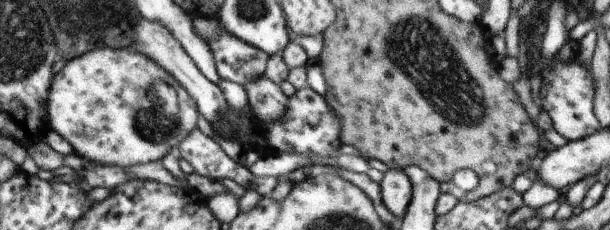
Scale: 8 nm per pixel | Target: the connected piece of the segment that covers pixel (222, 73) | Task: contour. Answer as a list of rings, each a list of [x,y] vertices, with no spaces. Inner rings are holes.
[[[220,25],[220,34],[216,38],[206,38],[206,44],[212,50],[216,70],[220,78],[246,84],[246,80],[264,74],[269,60],[263,50],[238,40]]]

